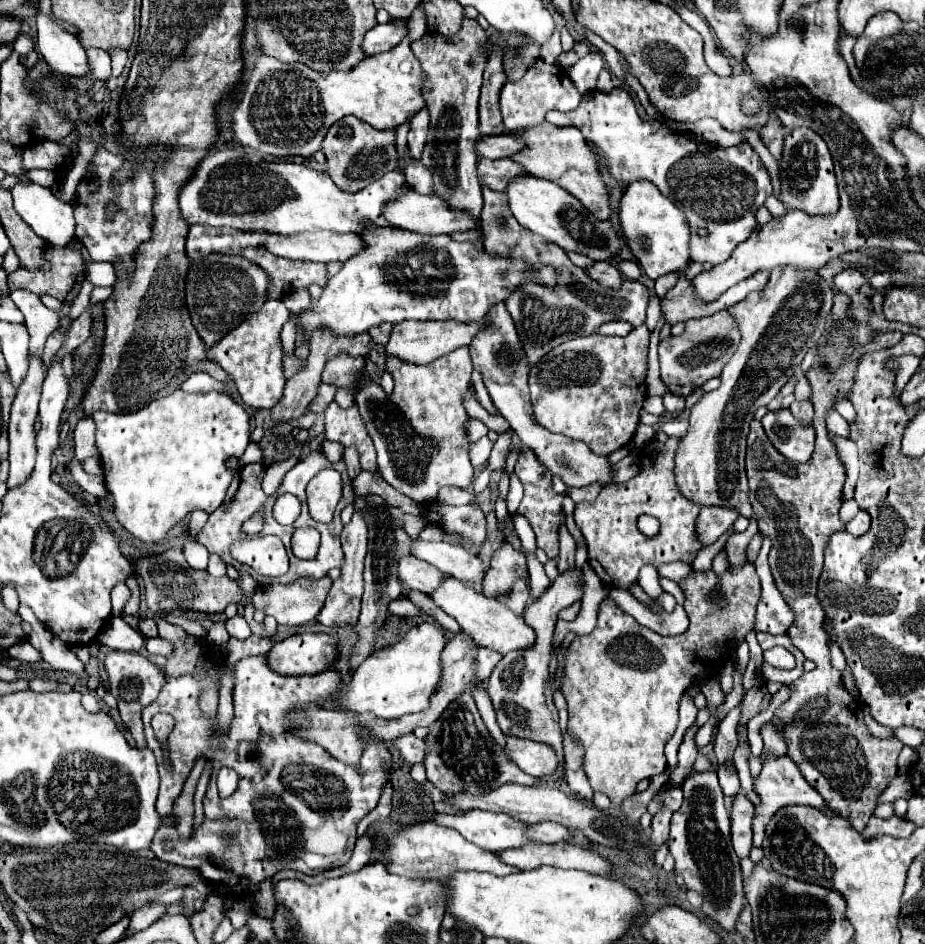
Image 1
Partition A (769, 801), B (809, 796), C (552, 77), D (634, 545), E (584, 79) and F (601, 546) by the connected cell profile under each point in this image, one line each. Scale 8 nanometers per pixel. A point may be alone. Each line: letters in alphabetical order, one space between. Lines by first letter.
A B
C
D F
E

